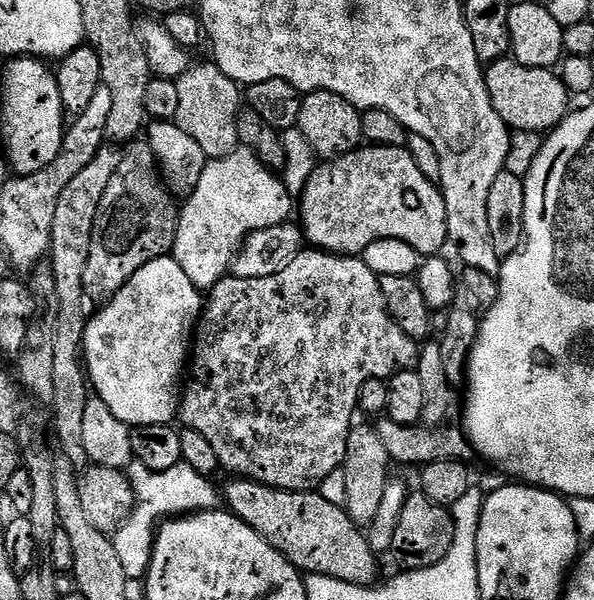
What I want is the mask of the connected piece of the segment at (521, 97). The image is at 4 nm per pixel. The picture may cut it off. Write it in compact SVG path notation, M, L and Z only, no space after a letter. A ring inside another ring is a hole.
M503 58L485 65L484 75L488 98L492 98L492 106L496 110L496 114L500 114L506 127L514 132L549 134L566 119L571 111L572 93L566 88L565 82L557 71L548 68L533 68L532 66L521 65L516 59Z

